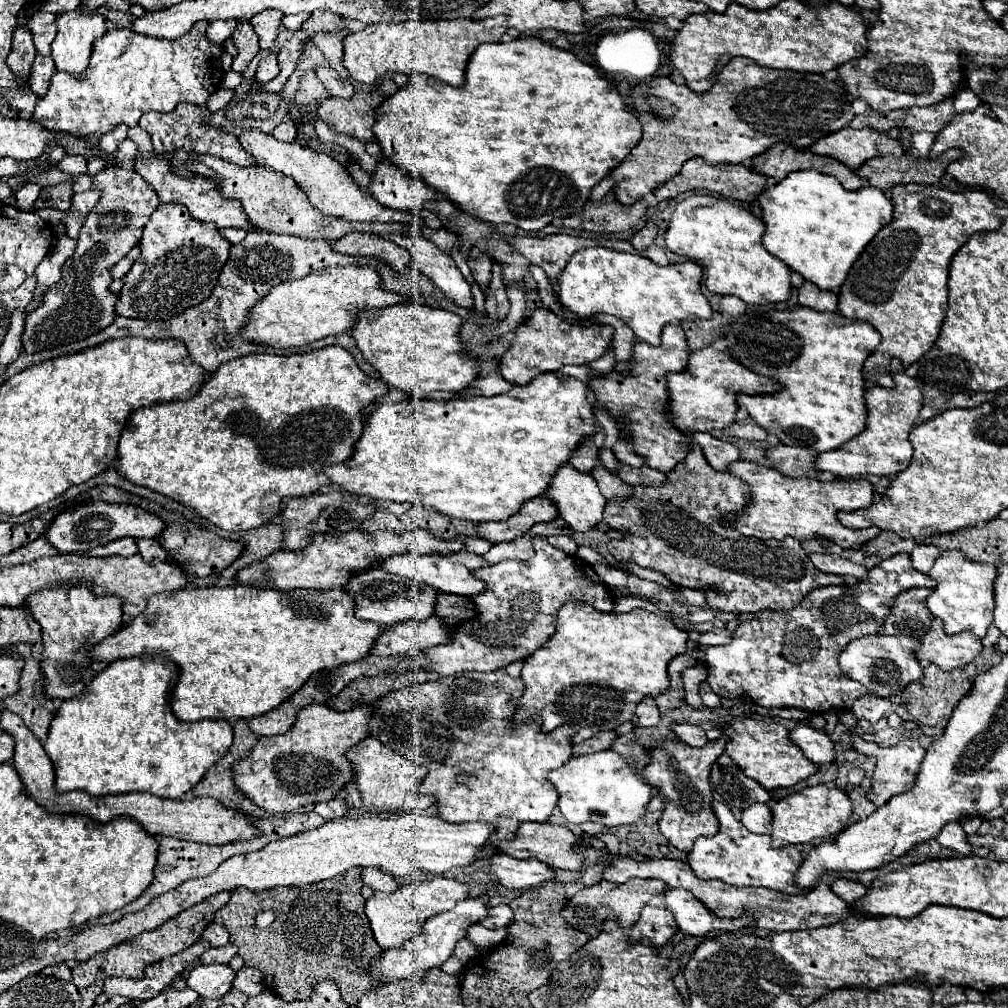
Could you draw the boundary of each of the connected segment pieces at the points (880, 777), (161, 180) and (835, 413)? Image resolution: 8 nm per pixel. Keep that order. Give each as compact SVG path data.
M901 740L895 746L881 748L867 800L875 808L881 808L895 794L909 792L915 784L923 756L925 748L917 740Z
M135 126L135 128L129 128L129 140L133 140L139 148L139 154L137 154L137 160L135 160L135 172L141 174L153 188L155 192L159 194L159 198L163 202L171 202L171 204L181 204L189 210L189 214L197 220L203 220L203 222L211 222L219 228L227 228L227 226L233 226L233 228L243 228L243 230L251 230L251 224L247 220L247 216L243 214L243 208L239 206L239 202L235 202L235 198L221 198L217 188L215 188L215 182L199 176L195 180L187 180L187 178L179 178L175 174L171 174L169 166L167 166L167 160L161 158L155 148L151 146L151 140L149 140L149 134Z
M799 306L797 310L755 310L739 316L731 324L733 344L729 352L747 368L769 376L783 384L783 390L769 396L745 396L739 394L739 406L745 408L751 418L767 432L779 436L787 446L799 446L813 452L829 452L855 438L867 426L865 406L865 378L863 362L879 346L881 334L861 320L847 320L835 312L815 312Z

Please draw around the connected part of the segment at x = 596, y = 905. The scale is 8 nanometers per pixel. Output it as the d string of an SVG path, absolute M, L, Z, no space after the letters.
M635 878L635 880L629 880L627 884L615 884L615 882L601 880L591 888L579 890L563 908L563 918L567 922L571 922L577 930L587 932L589 936L599 934L607 920L617 920L619 926L631 928L639 920L639 912L649 902L649 898L665 892L665 888L667 888L667 884L661 880L639 880L639 878Z

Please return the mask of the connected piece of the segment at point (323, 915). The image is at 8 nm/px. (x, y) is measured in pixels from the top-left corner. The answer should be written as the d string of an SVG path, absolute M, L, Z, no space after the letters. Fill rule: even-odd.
M351 868L347 874L301 888L271 888L251 892L245 888L233 890L229 902L217 910L215 922L231 934L231 942L245 958L245 966L253 966L265 974L269 992L281 996L285 1002L307 1000L313 986L323 980L337 982L343 1002L355 1006L359 996L377 984L369 978L367 968L371 958L381 954L369 930L363 912L365 898L361 896L361 868ZM263 910L275 912L275 922L259 930L255 916Z

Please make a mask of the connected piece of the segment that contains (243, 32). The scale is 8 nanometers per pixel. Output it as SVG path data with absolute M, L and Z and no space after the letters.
M243 20L237 24L231 40L235 42L239 54L237 58L233 60L233 70L235 72L243 72L243 66L249 66L249 62L253 60L253 56L261 50L259 44L257 44L257 34L253 30L253 26L249 24L249 20Z

